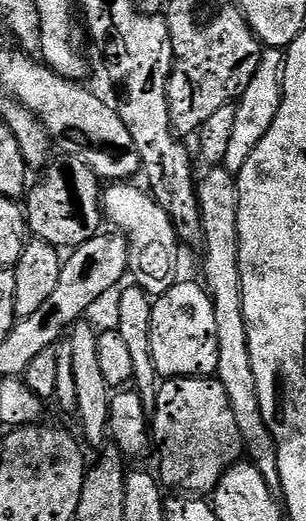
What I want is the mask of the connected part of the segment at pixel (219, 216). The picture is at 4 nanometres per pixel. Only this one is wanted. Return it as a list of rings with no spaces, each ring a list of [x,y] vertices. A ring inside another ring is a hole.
[[[224,167],[210,169],[197,182],[197,198],[203,219],[205,239],[205,278],[203,284],[209,290],[209,298],[215,307],[215,331],[219,335],[219,367],[216,380],[223,383],[227,399],[231,399],[231,411],[235,411],[235,423],[239,423],[239,435],[244,452],[252,465],[259,467],[263,479],[277,491],[281,488],[277,444],[263,419],[259,407],[259,387],[255,387],[255,371],[251,371],[251,351],[247,339],[247,323],[243,315],[243,279],[239,275],[239,191],[237,178]]]

